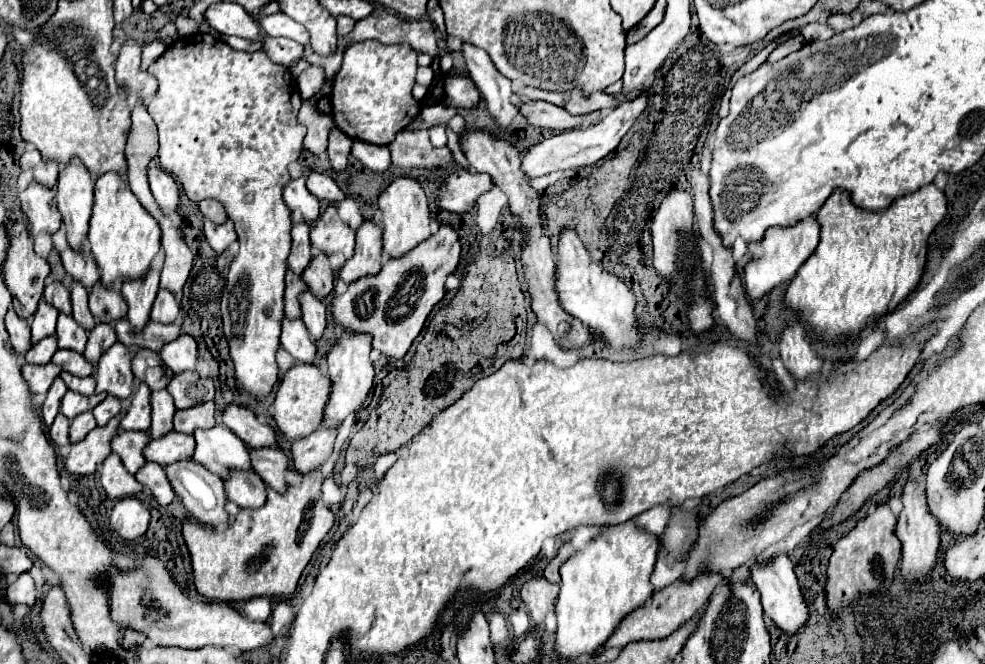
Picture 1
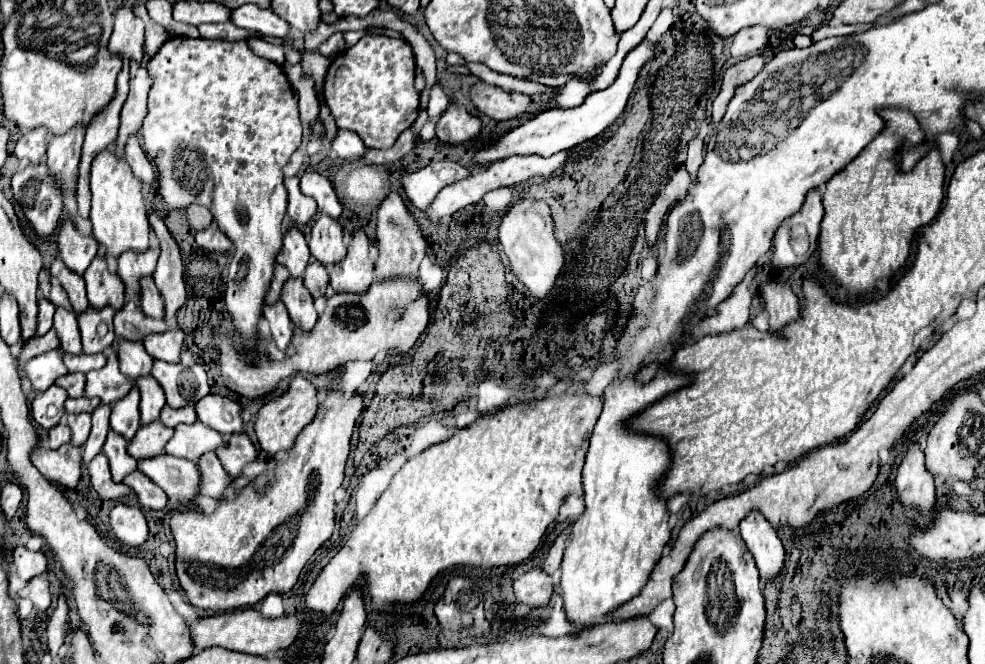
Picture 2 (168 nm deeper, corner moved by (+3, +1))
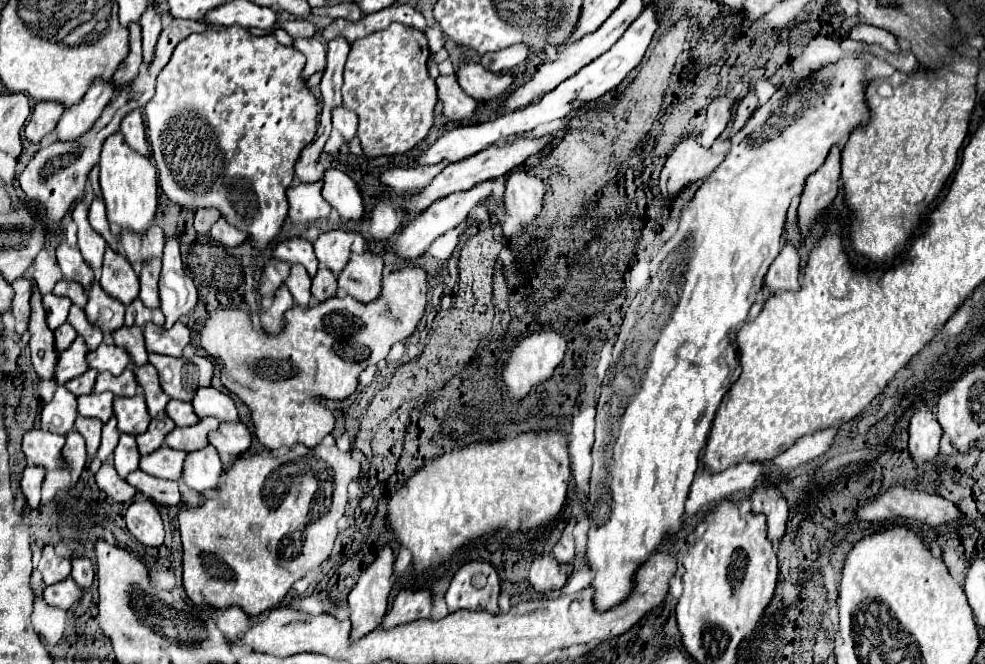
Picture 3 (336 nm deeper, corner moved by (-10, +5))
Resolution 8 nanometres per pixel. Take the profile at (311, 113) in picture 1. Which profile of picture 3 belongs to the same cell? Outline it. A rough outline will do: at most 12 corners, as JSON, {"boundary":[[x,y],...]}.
{"boundary":[[297,37],[293,47],[307,57],[303,77],[325,69],[327,49],[321,41]]}

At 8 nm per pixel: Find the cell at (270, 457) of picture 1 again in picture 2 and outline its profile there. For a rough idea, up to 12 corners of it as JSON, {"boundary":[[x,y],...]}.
{"boundary":[[246,433],[228,437],[228,447],[218,449],[224,469],[242,475],[256,461],[256,447]]}

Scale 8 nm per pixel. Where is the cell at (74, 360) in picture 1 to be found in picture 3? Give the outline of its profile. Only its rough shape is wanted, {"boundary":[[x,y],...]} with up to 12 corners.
{"boundary":[[103,341],[87,355],[89,367],[121,375],[129,353]]}

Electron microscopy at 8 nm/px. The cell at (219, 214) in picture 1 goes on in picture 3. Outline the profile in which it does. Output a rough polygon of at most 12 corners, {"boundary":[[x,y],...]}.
{"boundary":[[217,209],[195,211],[195,231],[207,233],[221,213]]}

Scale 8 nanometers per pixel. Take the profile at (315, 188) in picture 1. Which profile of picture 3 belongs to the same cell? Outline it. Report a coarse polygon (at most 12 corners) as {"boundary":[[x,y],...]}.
{"boundary":[[325,171],[323,197],[345,223],[365,213],[355,181]]}

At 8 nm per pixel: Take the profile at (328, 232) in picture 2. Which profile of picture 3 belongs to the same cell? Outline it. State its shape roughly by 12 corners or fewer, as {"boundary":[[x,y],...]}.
{"boundary":[[329,231],[313,243],[319,263],[335,275],[351,255],[355,235]]}

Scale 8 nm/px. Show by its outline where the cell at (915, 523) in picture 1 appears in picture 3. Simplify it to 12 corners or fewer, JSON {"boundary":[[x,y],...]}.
{"boundary":[[923,405],[909,423],[909,451],[935,459],[943,431]]}

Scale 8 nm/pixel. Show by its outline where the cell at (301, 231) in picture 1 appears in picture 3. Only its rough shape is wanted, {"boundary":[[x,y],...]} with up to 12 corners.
{"boundary":[[307,239],[279,243],[273,257],[301,263],[311,277],[317,257]]}

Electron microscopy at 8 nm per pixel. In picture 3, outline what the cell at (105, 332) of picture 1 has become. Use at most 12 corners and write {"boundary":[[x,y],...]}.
{"boundary":[[97,281],[85,313],[103,333],[123,325],[125,307]]}

